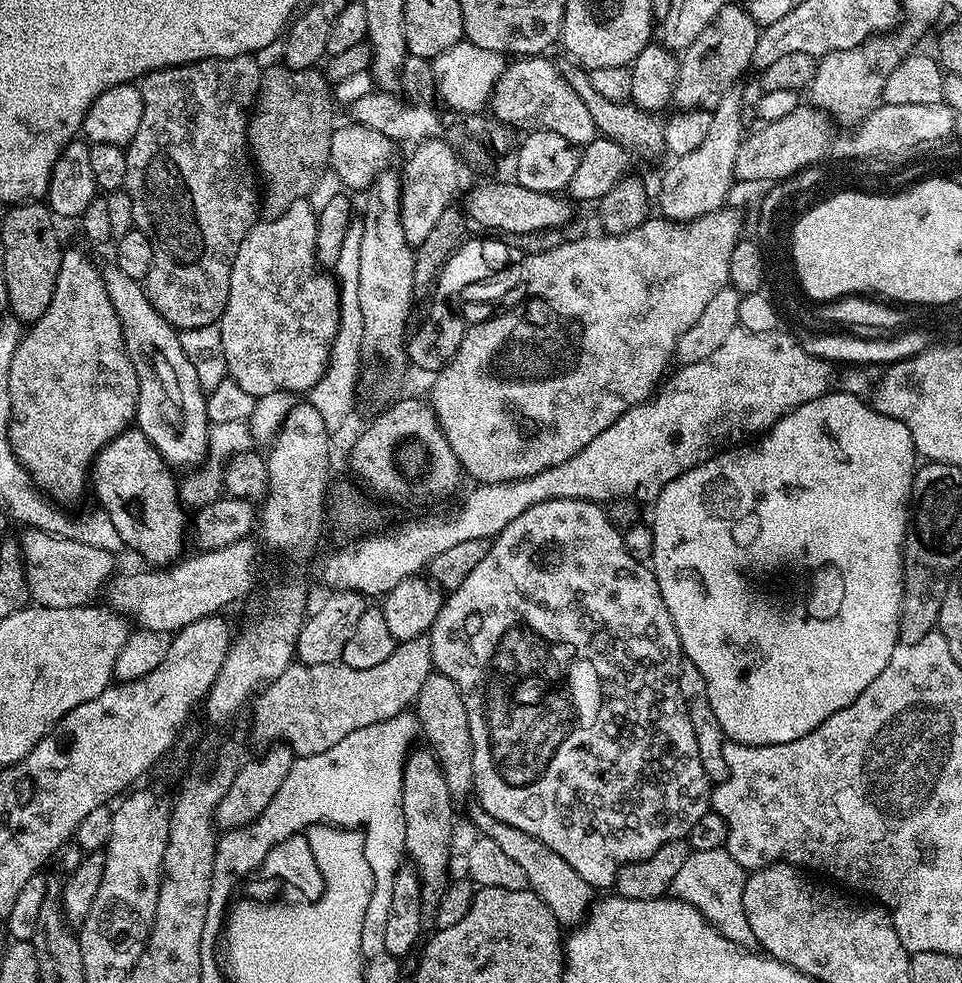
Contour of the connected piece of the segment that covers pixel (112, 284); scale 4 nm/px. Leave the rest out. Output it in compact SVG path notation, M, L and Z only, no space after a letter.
M114 266L103 269L106 294L110 294L110 303L114 305L114 314L118 314L118 322L122 326L124 345L130 354L130 362L138 374L138 406L136 407L135 427L139 428L146 438L155 446L164 461L173 469L188 468L191 464L200 466L208 455L208 429L206 393L198 386L198 374L194 374L194 366L190 366L190 358L182 350L180 332L154 310L148 300L145 285L139 280L122 274Z

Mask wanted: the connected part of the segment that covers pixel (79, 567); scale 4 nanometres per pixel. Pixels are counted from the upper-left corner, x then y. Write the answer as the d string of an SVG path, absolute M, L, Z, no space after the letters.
M38 528L27 529L24 537L19 537L18 543L24 554L24 577L28 583L29 597L41 608L73 608L88 606L93 603L96 595L105 591L112 577L117 575L117 557L106 550L98 550L98 546L86 546L86 542L78 542L70 538L55 536Z

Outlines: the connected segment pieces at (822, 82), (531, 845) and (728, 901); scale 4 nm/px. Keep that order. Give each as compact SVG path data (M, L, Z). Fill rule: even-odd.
M882 36L850 50L834 51L819 57L810 85L811 107L827 112L839 125L859 125L881 103L882 86L886 86L886 78L890 78L892 65L904 55L900 45L887 40Z
M482 807L473 808L472 824L477 828L477 833L493 840L526 873L528 888L534 894L538 894L538 898L542 898L546 906L550 906L557 922L562 926L579 924L588 915L594 903L592 884L586 882L586 878L582 878L582 874L578 874L578 870L574 870L574 866L566 862L566 858L554 854L554 850L550 850L546 842L538 842L534 834L526 834L526 830L518 830L518 826L506 826L506 822L498 822L498 818L491 816Z
M727 847L718 850L689 851L682 870L674 877L671 895L677 900L694 906L712 925L730 942L745 946L753 943L750 922L746 922L746 914L742 906L742 890L746 879L746 870L730 858Z

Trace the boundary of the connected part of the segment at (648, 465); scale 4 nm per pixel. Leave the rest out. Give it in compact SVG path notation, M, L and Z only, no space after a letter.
M739 326L726 334L722 346L718 346L714 354L702 358L702 362L685 364L678 370L676 373L673 371L657 387L651 398L622 414L622 418L602 430L602 434L598 434L598 438L594 438L590 446L574 454L574 458L566 458L566 462L552 466L550 470L542 470L542 474L534 474L530 478L497 484L477 483L476 489L461 502L460 509L453 516L414 520L402 525L397 532L384 532L381 536L364 534L356 538L353 544L344 544L341 548L334 549L320 568L325 586L328 590L360 592L365 598L383 598L390 590L394 590L394 586L398 586L398 582L423 573L430 561L438 558L438 554L458 546L458 542L471 542L474 538L491 541L502 530L506 530L506 526L510 526L514 518L518 518L518 514L526 514L526 510L530 510L530 506L538 506L538 502L562 498L597 502L615 501L617 498L655 501L660 491L674 482L674 478L686 474L686 470L714 458L720 452L737 447L745 438L759 437L787 412L793 412L795 408L814 398L825 396L834 384L833 365L808 354L801 341L797 338L795 340L790 333L783 330L751 332Z

